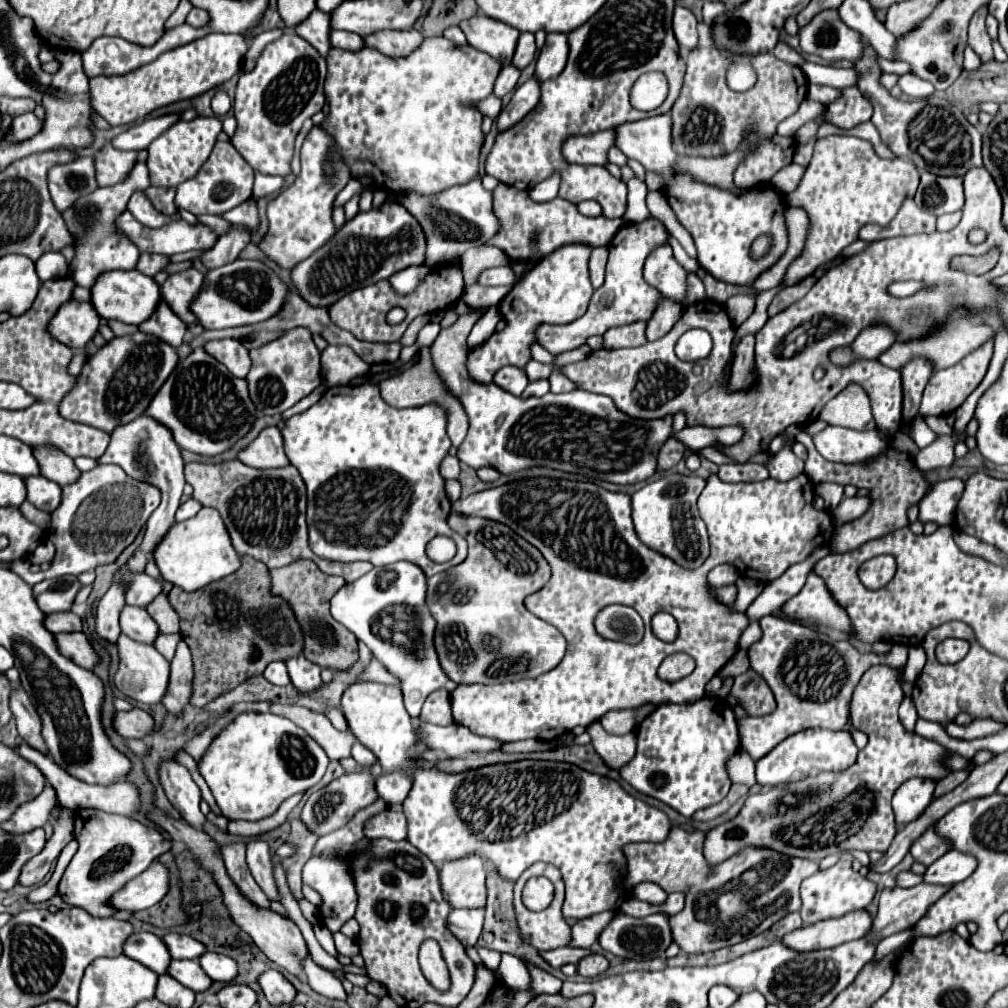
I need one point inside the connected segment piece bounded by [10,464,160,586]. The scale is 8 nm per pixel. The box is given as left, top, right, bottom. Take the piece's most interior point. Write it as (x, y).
(100, 514)

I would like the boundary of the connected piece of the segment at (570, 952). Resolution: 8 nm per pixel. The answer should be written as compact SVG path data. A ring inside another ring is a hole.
M556 948L556 950L550 950L550 952L540 952L554 968L562 968L564 964L572 962L572 964L578 964L586 954L594 954L590 948Z

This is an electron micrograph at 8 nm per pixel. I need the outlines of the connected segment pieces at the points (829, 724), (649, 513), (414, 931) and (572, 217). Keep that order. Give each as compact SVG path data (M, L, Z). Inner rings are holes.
M774 614L760 618L760 628L764 636L748 648L747 654L752 668L774 692L778 708L768 716L738 719L740 746L746 748L746 752L752 754L754 760L760 760L774 746L800 730L850 728L850 698L862 674L876 664L904 668L908 658L908 648L902 644L894 644L888 654L860 654L844 638L830 638L826 634L810 630L808 626L800 626L798 622L790 622ZM812 642L818 642L818 646L814 646ZM830 658L834 658L834 678L830 678ZM830 686L842 686L842 690L838 690L838 694L830 698Z
M668 474L632 494L632 522L638 538L682 568L698 568L708 558L708 534L696 508L704 484L700 476Z
M376 840L366 852L354 858L354 880L358 890L356 920L360 924L358 944L366 960L368 976L386 986L392 998L402 996L404 1002L436 1002L442 1006L458 1006L468 986L474 984L474 962L468 958L460 940L448 930L448 914L452 906L446 902L440 886L438 868L426 854L418 852L408 840ZM434 938L448 964L452 986L448 992L438 992L426 982L418 964L418 948L424 940ZM464 970L464 974L462 974Z
M500 184L494 190L494 214L498 216L502 228L500 232L488 242L494 244L498 248L502 248L506 252L506 256L512 262L526 262L532 256L532 248L530 248L530 238L538 236L538 258L550 254L552 250L570 244L570 242L584 242L590 246L608 246L610 238L620 230L620 226L624 224L622 218L606 218L606 216L598 216L598 218L590 218L578 212L578 206L572 202L566 202L562 198L554 198L550 202L538 204L534 200L530 200L528 192L520 192L516 188L510 188L506 184Z

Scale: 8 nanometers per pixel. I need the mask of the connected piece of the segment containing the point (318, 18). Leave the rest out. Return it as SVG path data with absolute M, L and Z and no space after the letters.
M314 10L302 24L298 24L294 28L304 40L308 40L318 52L320 56L328 56L330 52L330 16L320 12L320 10Z

